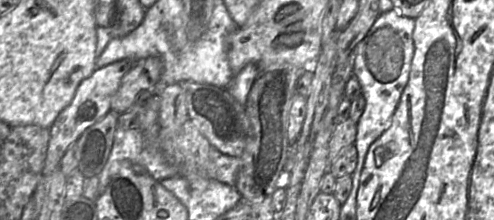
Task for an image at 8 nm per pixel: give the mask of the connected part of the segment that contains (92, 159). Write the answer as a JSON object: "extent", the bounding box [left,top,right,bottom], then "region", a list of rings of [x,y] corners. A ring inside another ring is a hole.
{"extent":[76,110,120,179],"region":[[[111,110],[76,141],[77,168],[86,179],[99,176],[105,167],[113,148],[120,114]]]}

